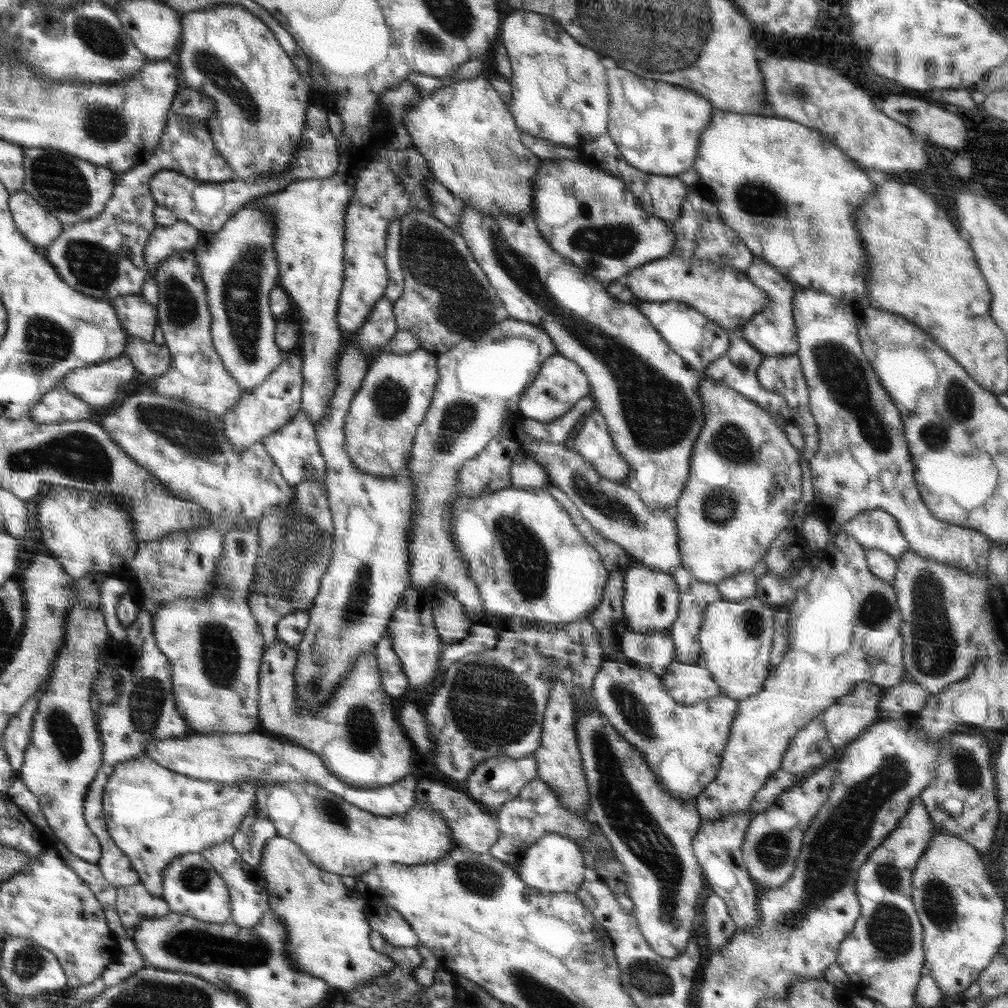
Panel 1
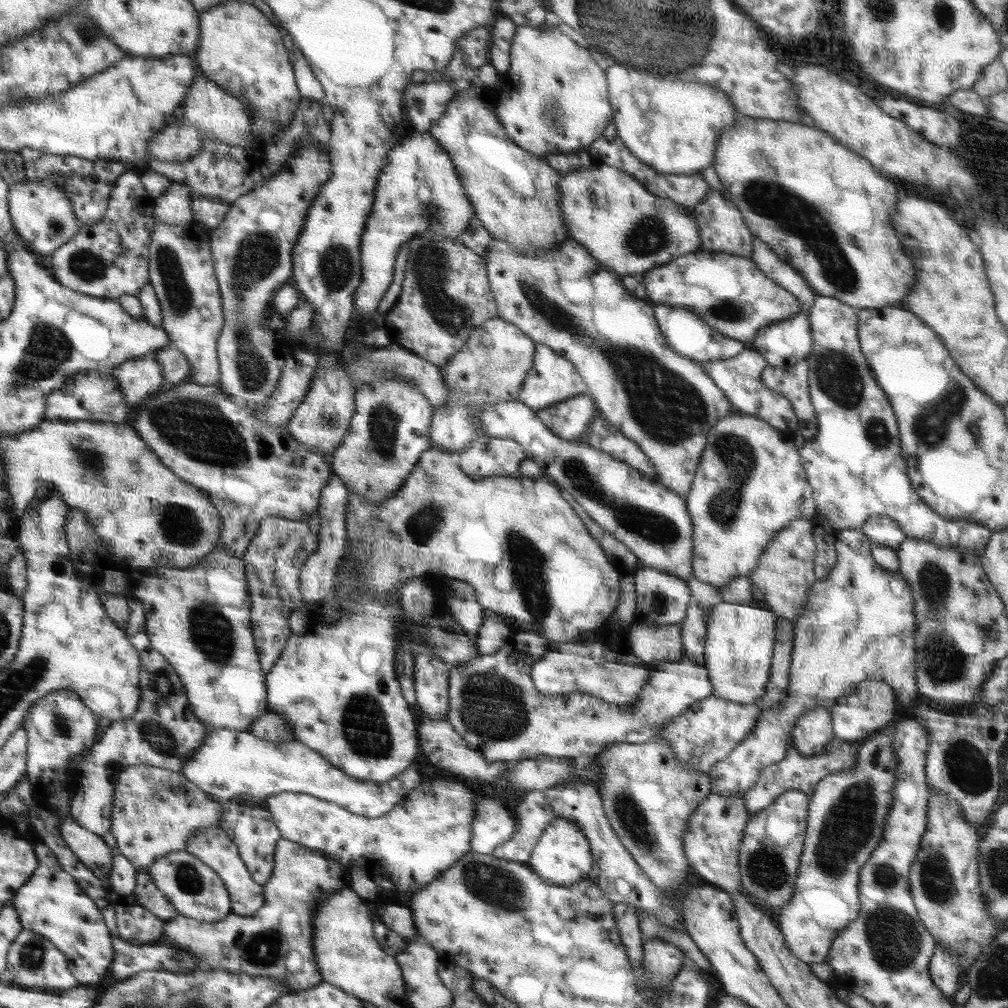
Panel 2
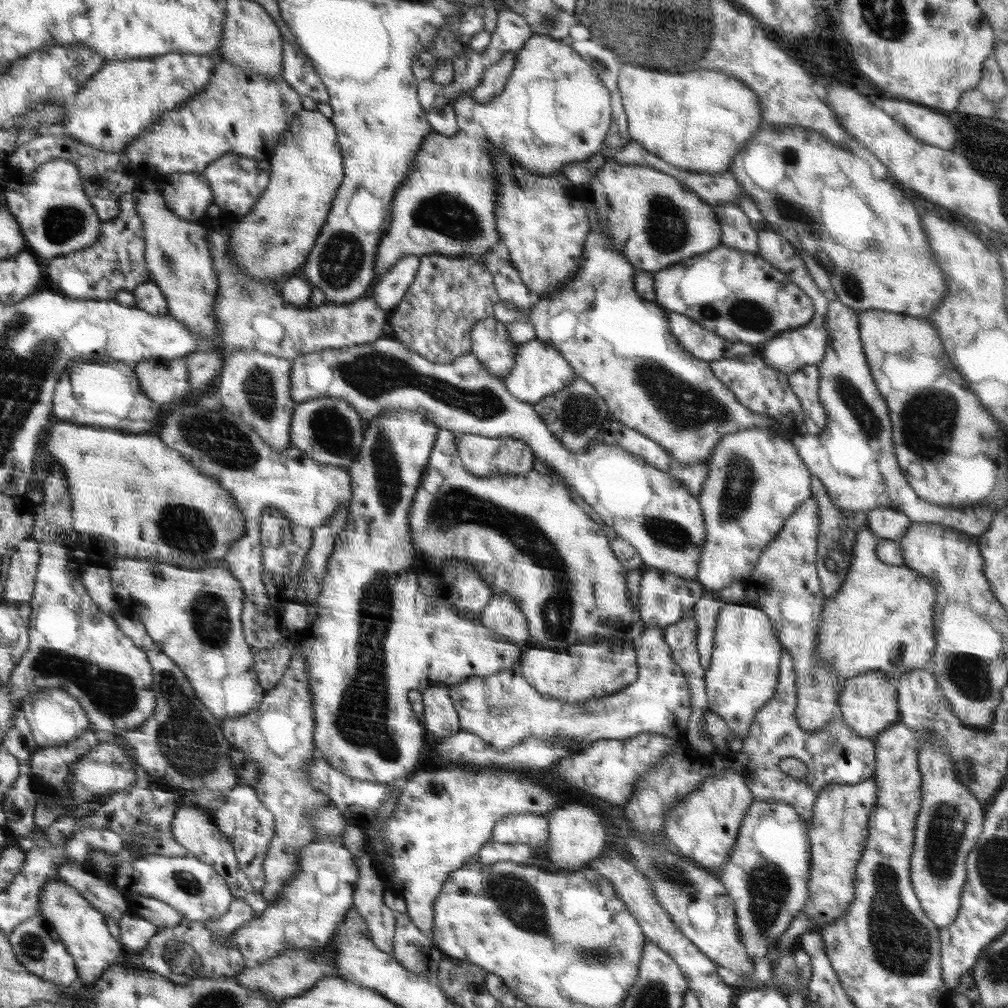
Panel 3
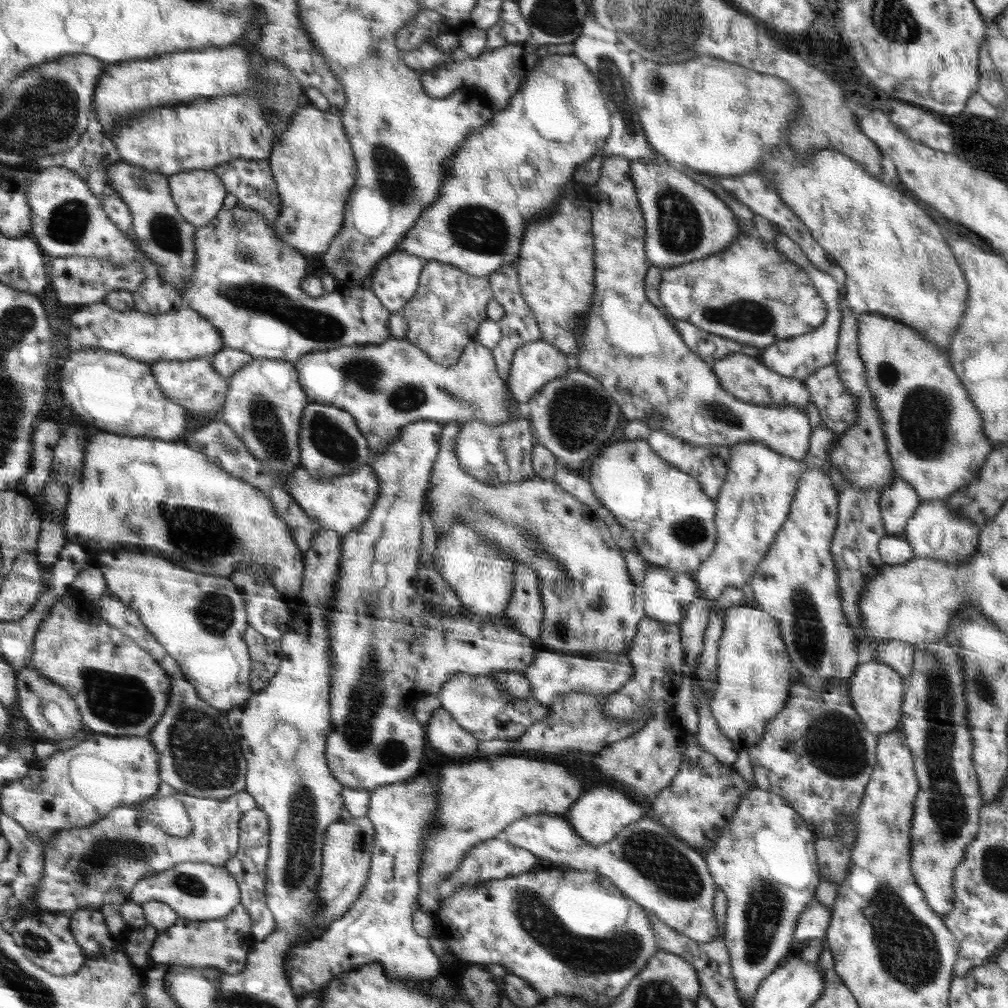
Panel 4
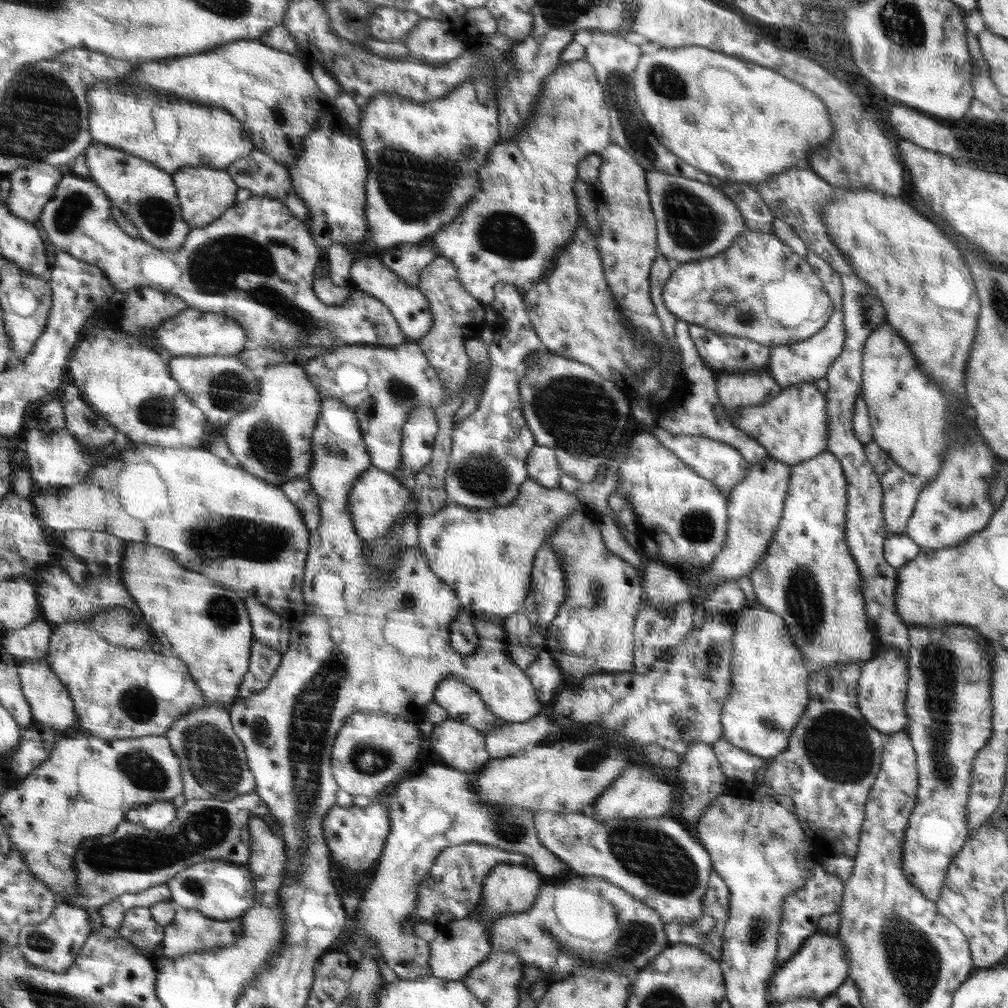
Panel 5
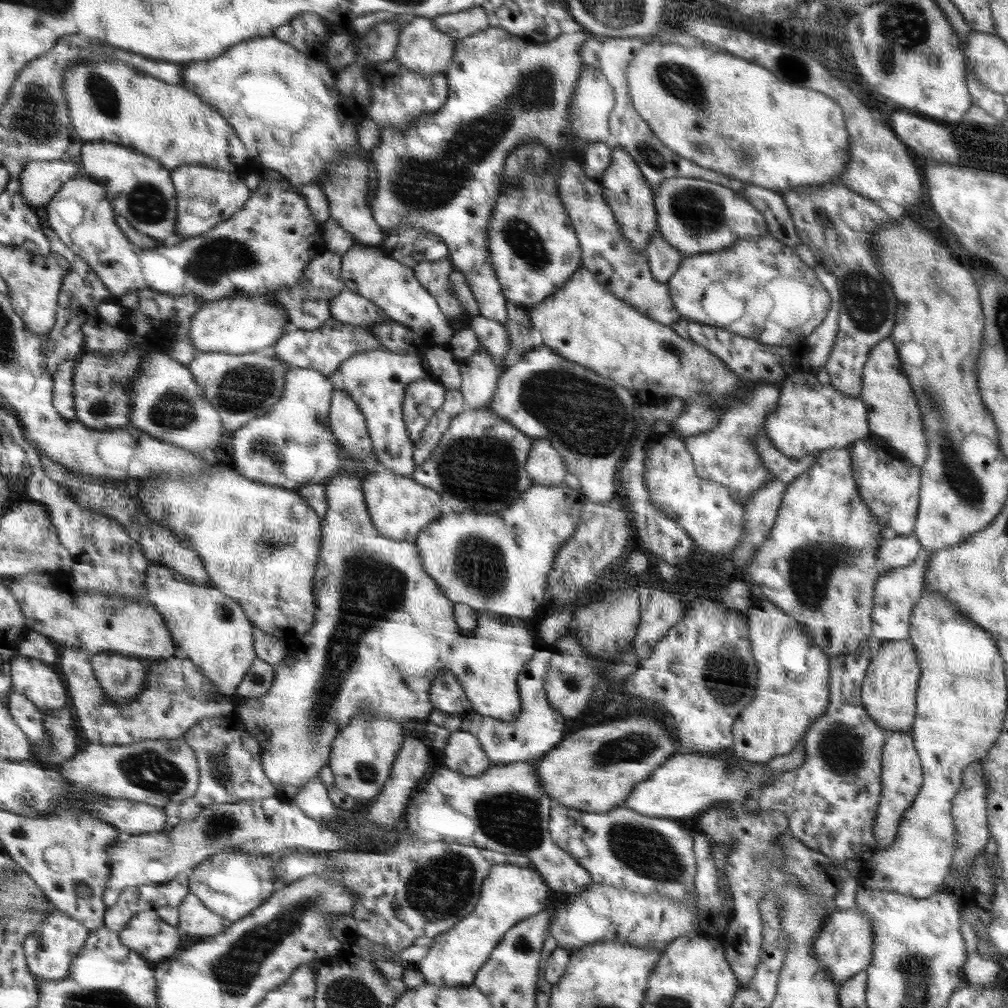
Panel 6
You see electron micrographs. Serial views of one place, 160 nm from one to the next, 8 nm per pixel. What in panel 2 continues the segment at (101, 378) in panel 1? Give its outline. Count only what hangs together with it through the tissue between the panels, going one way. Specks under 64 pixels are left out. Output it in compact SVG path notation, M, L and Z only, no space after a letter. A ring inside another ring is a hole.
M153 354L127 360L127 363L114 367L112 375L131 406L152 398L164 386L164 369Z

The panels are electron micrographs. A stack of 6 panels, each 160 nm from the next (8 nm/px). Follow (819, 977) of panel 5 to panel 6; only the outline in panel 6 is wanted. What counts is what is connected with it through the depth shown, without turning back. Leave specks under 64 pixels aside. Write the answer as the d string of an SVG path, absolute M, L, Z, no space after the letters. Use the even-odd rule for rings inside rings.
M858 907L851 909L834 909L829 922L821 928L813 942L811 951L823 968L828 971L836 986L868 968L872 960L872 943L874 933L871 920Z

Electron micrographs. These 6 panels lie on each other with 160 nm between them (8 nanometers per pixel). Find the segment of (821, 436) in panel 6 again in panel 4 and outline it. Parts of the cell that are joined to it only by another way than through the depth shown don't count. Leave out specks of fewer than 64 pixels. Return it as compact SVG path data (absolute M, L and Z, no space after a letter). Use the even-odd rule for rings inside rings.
M613 154L608 158L603 159L602 174L599 181L595 184L598 188L598 194L600 194L600 200L597 203L591 205L591 226L592 233L595 236L595 288L596 296L592 296L592 308L588 309L587 317L581 324L581 345L577 355L572 360L574 367L588 373L588 375L599 380L599 383L606 388L606 391L610 393L612 400L623 409L624 418L628 420L641 420L645 422L650 428L654 430L665 430L669 434L681 438L686 443L692 446L706 446L710 444L712 447L728 447L741 440L756 441L765 444L766 446L779 452L781 455L792 457L793 459L802 461L806 456L808 445L811 439L812 428L810 427L810 420L808 419L807 412L802 412L797 406L791 404L783 404L783 406L762 406L757 404L750 404L749 402L737 399L731 392L728 392L716 377L712 370L712 364L704 359L701 359L695 352L688 348L688 345L682 340L679 332L675 328L675 325L670 317L664 314L660 309L653 306L648 299L646 299L645 292L645 276L650 268L650 263L646 261L646 247L644 247L644 238L646 238L646 229L644 229L645 217L642 211L639 209L639 200L636 198L635 184L631 179L631 161L623 156Z

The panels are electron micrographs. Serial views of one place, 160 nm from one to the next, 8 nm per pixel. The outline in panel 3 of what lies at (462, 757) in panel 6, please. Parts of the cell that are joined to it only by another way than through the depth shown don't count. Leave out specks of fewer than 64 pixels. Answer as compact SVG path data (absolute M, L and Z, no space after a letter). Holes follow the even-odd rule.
M432 685L422 692L424 705L424 727L428 728L437 740L456 736L462 730L459 714L446 685Z

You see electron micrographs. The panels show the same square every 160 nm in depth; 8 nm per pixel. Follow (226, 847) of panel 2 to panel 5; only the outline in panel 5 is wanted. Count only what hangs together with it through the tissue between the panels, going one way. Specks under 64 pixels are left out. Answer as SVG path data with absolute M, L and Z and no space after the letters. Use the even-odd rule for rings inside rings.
M162 801L133 807L127 811L126 818L144 828L160 831L175 822L177 813L173 801Z

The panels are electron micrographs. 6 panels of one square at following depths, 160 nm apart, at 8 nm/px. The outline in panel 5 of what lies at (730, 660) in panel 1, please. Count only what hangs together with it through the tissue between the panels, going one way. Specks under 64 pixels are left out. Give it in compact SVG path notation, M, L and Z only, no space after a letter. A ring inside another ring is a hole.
M749 607L740 611L731 643L731 687L721 716L724 739L753 756L778 756L788 748L792 731L808 708L808 681L814 668L809 668L804 655L794 646L785 620L768 609Z

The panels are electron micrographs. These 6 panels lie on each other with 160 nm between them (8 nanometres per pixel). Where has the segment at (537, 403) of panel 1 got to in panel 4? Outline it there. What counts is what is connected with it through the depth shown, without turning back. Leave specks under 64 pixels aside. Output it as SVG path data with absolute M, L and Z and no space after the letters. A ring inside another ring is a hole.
M541 338L523 345L515 352L514 363L507 377L507 386L511 389L511 396L525 405L545 384L566 375L572 368L574 368L573 362L564 352L556 348L556 345Z

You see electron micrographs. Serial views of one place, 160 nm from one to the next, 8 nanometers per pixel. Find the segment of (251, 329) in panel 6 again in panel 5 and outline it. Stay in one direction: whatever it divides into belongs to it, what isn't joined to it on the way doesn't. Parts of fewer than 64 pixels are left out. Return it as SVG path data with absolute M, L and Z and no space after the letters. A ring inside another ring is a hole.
M188 308L182 310L173 319L163 322L155 330L155 340L161 348L173 356L208 356L208 355L237 355L246 347L246 328L224 314L200 311L199 309Z

